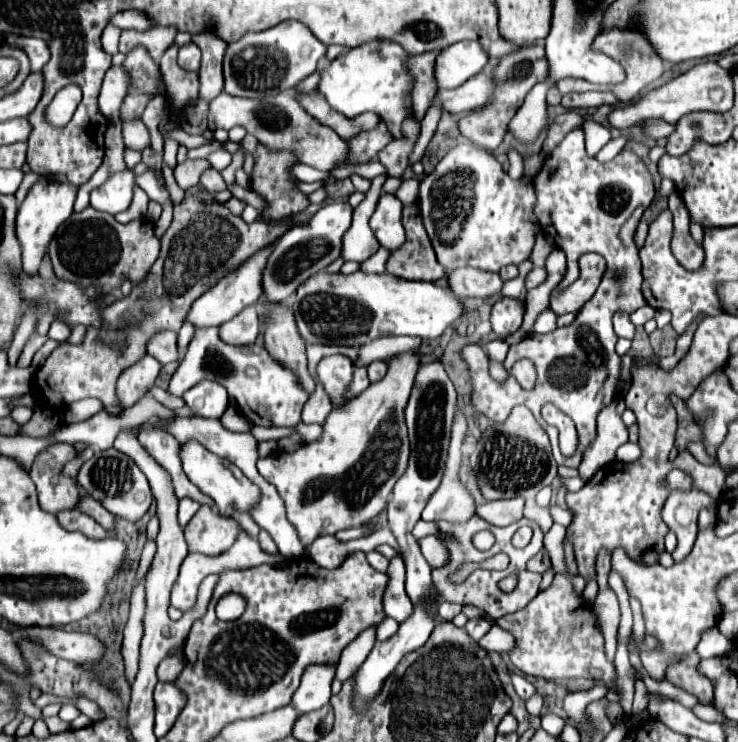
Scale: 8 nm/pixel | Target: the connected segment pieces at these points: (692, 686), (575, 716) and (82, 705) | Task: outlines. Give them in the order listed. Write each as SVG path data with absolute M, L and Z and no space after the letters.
M694 650L690 652L690 656L686 656L686 660L678 660L674 668L666 668L666 682L696 696L702 704L712 704L714 700L712 682L706 676L702 676L702 672L698 672L698 664L700 656Z
M592 686L588 690L582 690L577 692L570 692L564 700L564 710L570 714L570 718L574 722L580 722L584 724L584 706L588 706L590 702L594 700L600 700L604 698L604 694L608 692L606 686Z
M78 696L76 700L74 700L74 704L76 704L76 708L82 712L82 714L86 714L90 720L100 720L102 716L100 716L100 708L96 706L96 702L92 702L90 698L86 698L86 696Z

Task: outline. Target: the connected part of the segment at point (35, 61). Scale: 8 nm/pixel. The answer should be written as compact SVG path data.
M4 36L6 44L14 44L16 48L22 48L28 54L30 60L30 72L42 70L42 64L48 62L50 50L44 40L40 38L24 38L24 36Z

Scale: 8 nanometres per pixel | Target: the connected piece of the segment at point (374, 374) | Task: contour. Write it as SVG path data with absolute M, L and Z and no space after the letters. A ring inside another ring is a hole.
M374 360L374 362L368 366L368 378L370 378L370 382L380 380L384 374L386 374L386 362L384 362L384 360Z

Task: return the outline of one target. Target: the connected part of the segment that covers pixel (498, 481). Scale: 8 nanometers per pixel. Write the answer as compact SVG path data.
M516 406L508 420L502 424L490 424L488 430L482 434L482 438L478 440L478 446L474 450L474 454L492 454L492 462L484 464L482 460L482 468L476 470L476 478L480 484L480 490L484 494L486 500L498 500L498 498L514 498L514 496L522 496L526 498L526 508L524 508L524 516L538 522L540 528L544 532L550 530L552 526L552 516L548 512L548 508L540 508L534 502L534 496L544 488L550 486L552 480L556 478L556 460L552 458L552 450L550 450L550 440L546 436L546 432L540 428L540 424L536 422L536 418L532 416L532 412L526 406Z

